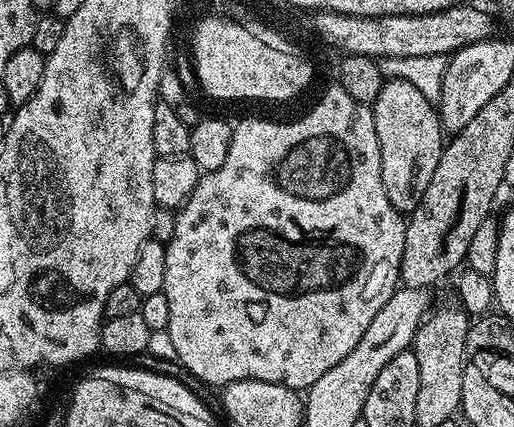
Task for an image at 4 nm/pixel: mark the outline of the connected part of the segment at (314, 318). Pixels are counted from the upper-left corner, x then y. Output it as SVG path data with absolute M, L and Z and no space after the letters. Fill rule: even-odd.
M332 85L322 95L322 100L311 109L307 115L302 115L287 131L278 131L278 127L270 119L242 119L239 123L233 124L234 132L232 133L232 145L228 145L228 157L224 161L224 165L220 165L220 169L215 171L207 171L199 178L196 189L192 189L192 193L188 197L188 201L177 208L174 217L174 232L169 243L166 244L166 256L164 257L164 285L162 292L168 297L169 316L167 333L172 337L172 346L176 349L176 360L190 375L195 375L202 383L211 383L215 389L221 389L228 383L235 383L241 379L255 379L256 381L268 381L269 383L279 383L285 387L292 388L293 391L302 393L312 385L316 385L316 381L320 381L320 377L324 377L324 373L328 373L328 369L333 369L339 361L344 361L344 357L348 357L348 353L352 353L352 349L356 349L360 337L364 337L364 329L368 329L372 317L376 317L376 313L380 313L380 305L384 305L384 301L388 301L388 297L392 297L392 293L399 286L399 275L401 273L401 254L404 252L404 233L406 232L406 219L403 212L396 210L392 205L392 201L388 201L388 193L384 193L384 185L380 177L380 145L376 141L376 125L374 124L373 110L365 103L358 103L349 96L339 85Z

